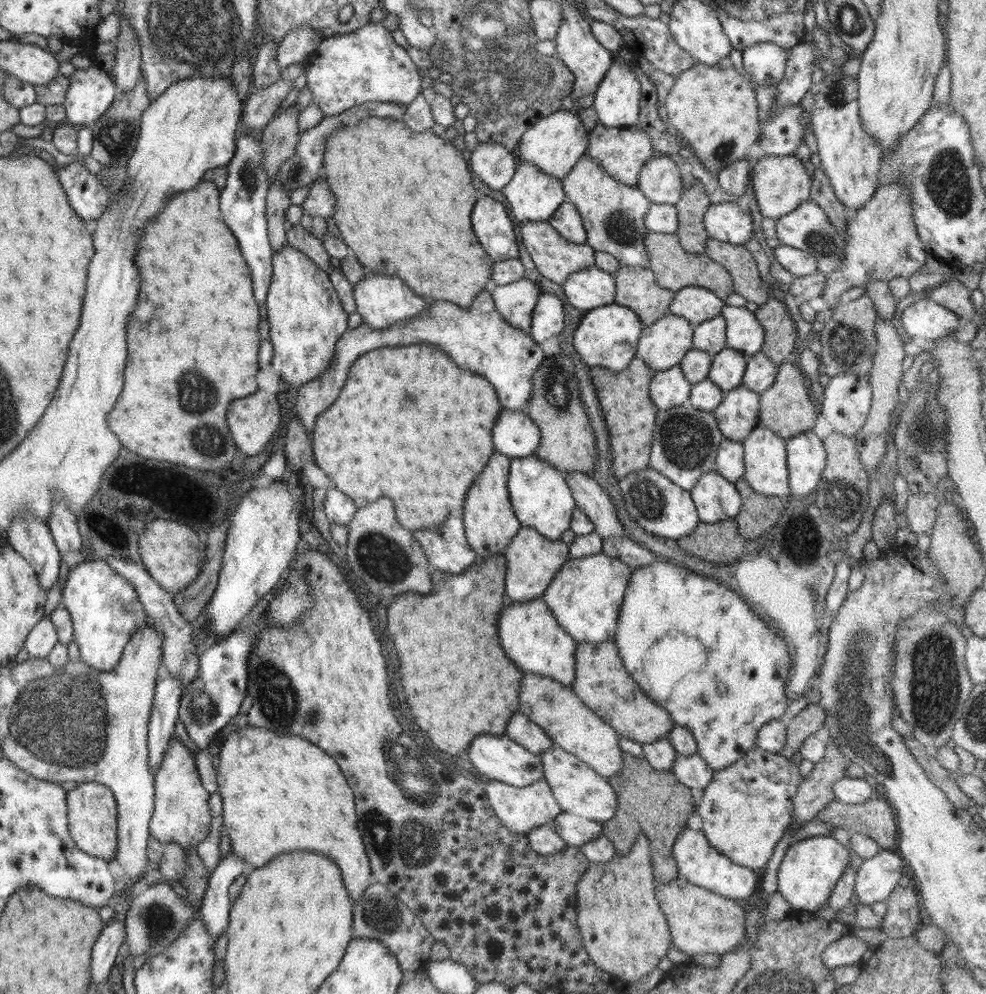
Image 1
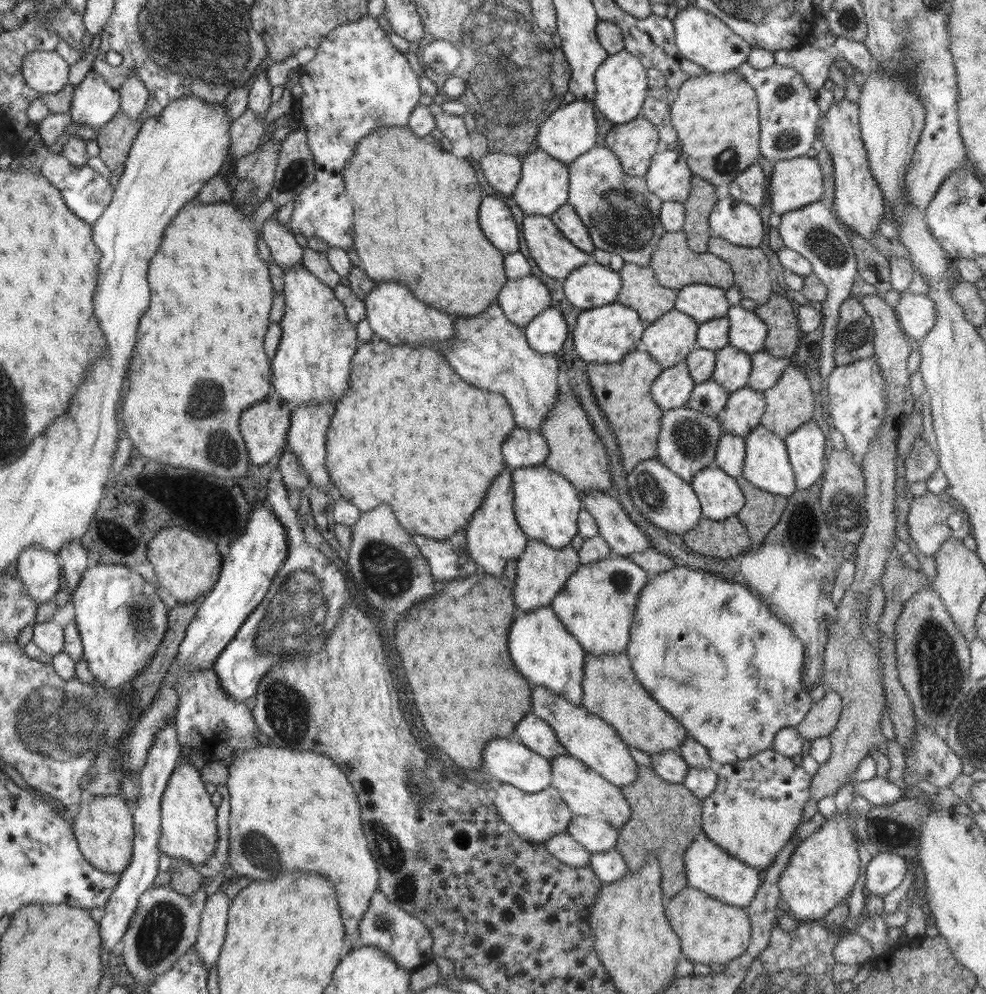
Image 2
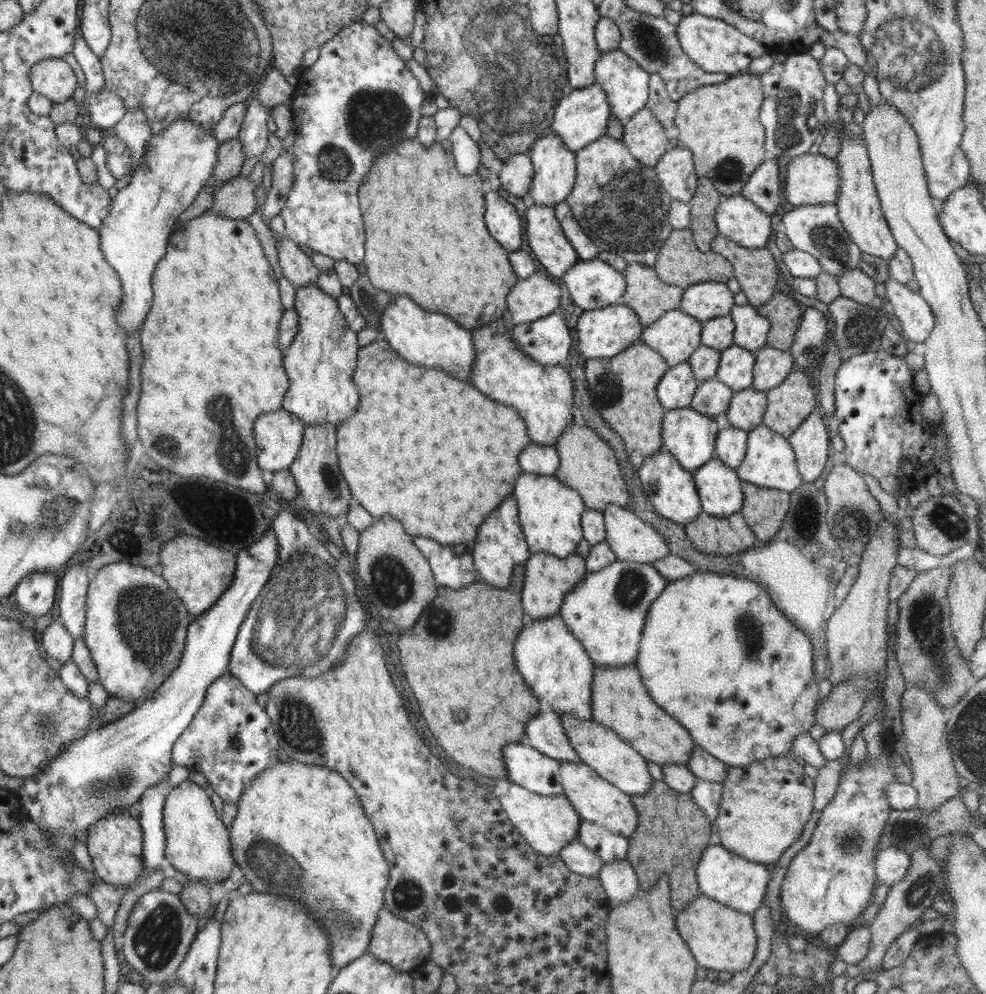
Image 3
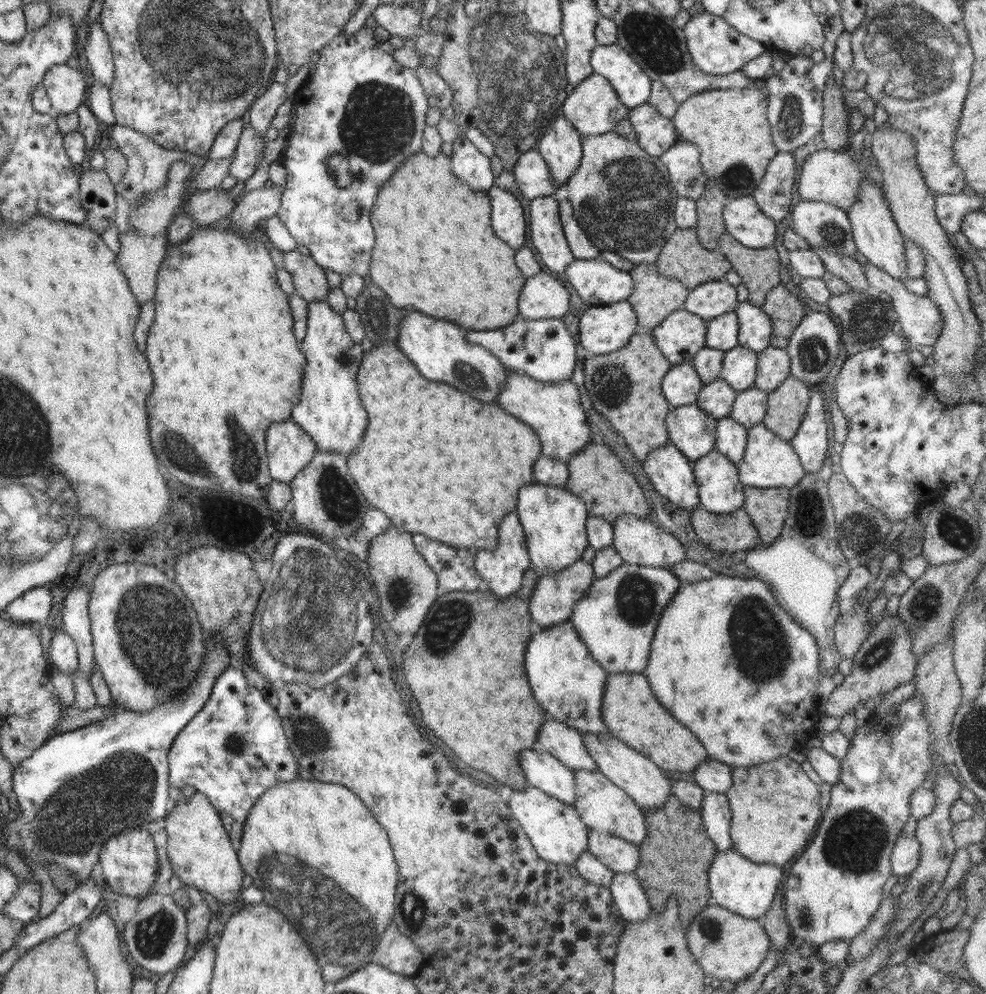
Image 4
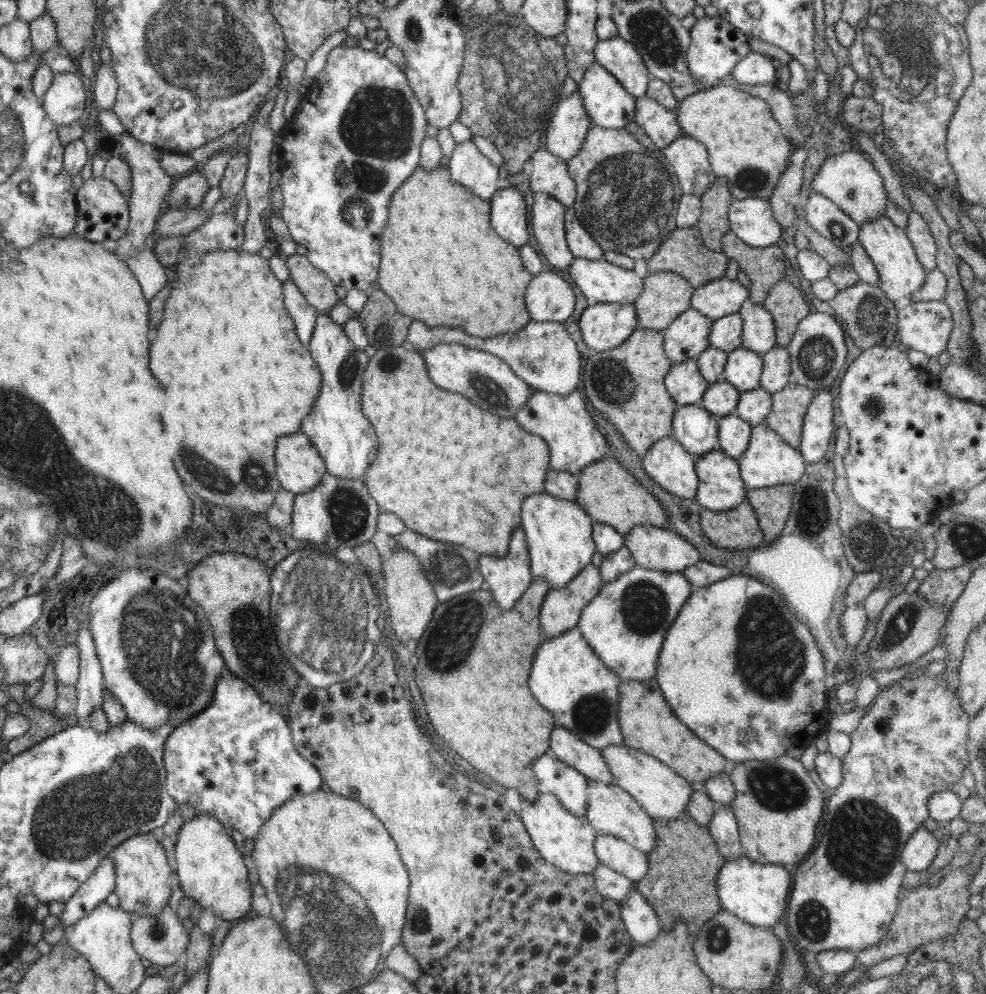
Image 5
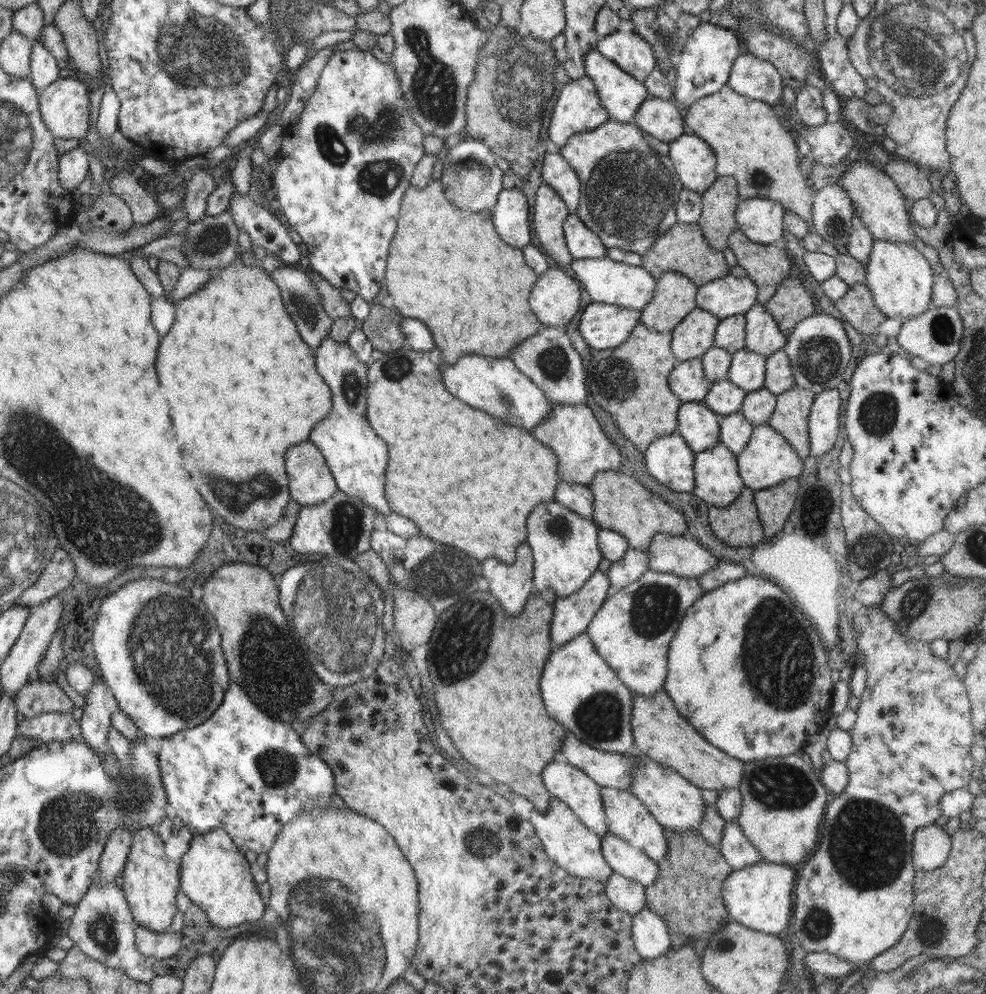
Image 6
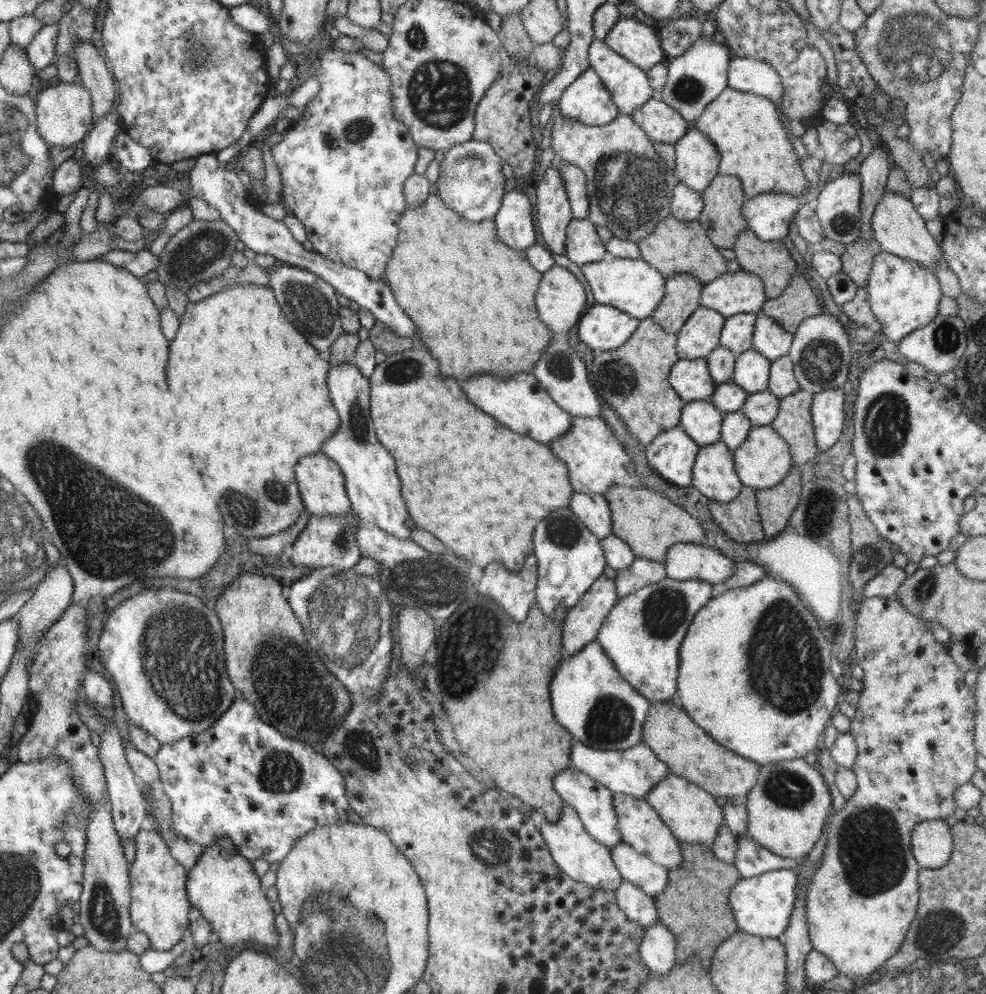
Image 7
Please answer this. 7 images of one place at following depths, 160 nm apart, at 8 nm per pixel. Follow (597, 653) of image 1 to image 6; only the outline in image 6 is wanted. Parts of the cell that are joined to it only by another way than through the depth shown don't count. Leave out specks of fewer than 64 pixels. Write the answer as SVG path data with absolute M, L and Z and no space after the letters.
M662 689L653 695L633 692L631 727L639 753L661 765L674 769L701 789L722 790L739 788L744 763L710 744L674 707L668 693Z

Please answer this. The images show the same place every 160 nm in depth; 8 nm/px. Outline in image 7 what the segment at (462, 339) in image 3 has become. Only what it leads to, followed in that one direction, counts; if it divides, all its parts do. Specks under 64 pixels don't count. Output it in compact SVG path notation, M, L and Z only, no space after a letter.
M516 373L504 380L490 374L482 374L460 382L460 386L466 392L468 400L480 410L484 410L510 430L530 436L545 445L549 446L555 438L570 430L573 416L552 400L533 373Z

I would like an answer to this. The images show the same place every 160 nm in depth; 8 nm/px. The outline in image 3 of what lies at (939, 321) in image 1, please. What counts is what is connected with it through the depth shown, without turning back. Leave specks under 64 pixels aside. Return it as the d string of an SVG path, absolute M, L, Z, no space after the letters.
M891 277L884 283L886 301L893 304L895 314L902 320L903 336L912 342L924 342L935 323L934 314L926 299Z

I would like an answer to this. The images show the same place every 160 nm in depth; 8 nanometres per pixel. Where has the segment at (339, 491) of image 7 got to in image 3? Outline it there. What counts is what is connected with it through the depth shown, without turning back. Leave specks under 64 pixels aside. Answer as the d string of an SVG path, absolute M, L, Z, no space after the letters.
M286 409L259 414L253 424L258 466L270 472L288 469L302 444L304 427Z

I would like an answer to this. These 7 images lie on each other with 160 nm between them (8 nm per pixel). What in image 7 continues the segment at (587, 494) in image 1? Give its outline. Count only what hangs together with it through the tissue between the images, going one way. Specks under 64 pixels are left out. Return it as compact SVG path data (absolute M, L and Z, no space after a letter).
M674 543L666 551L663 562L667 578L673 580L699 579L714 586L734 574L737 560L732 560L708 544Z

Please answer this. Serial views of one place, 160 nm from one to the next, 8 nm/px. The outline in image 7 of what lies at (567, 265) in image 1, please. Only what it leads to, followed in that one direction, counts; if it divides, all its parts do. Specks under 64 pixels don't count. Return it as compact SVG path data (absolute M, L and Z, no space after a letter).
M551 164L551 167L548 168L543 178L540 179L536 190L536 212L538 214L535 215L534 221L536 221L536 226L540 230L540 234L542 234L543 245L551 252L554 252L554 254L565 254L566 230L572 220L573 214L558 168L555 168Z

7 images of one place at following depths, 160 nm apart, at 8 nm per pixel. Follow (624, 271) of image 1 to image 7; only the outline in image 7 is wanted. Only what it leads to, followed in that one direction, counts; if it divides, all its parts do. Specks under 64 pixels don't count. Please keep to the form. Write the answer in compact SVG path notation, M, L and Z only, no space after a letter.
M676 273L665 280L665 293L651 317L666 331L678 334L687 318L701 305L699 298L704 283L688 273Z

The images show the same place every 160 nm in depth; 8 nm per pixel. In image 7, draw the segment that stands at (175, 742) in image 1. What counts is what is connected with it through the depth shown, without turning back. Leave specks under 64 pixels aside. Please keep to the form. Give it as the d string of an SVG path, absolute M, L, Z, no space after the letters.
M228 837L215 840L208 850L202 852L200 860L189 870L186 881L186 892L190 904L198 909L202 916L211 924L212 930L226 946L244 947L248 940L255 940L268 948L278 946L278 933L274 927L274 911L268 902L266 893L260 889L260 879L254 872L251 862L242 858L237 852L236 845Z

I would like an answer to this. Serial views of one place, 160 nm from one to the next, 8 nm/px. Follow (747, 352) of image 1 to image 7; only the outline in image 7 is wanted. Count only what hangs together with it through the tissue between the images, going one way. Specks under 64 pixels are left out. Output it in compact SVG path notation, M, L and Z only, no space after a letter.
M757 313L751 346L754 350L773 361L787 355L792 341L793 335L773 318Z

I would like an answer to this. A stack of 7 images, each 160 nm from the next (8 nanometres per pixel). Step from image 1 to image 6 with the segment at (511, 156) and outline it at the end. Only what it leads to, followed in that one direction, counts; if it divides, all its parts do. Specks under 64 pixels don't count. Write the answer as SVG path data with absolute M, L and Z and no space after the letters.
M555 149L546 153L544 166L542 166L542 180L562 198L569 214L577 211L581 195L580 179L570 164Z

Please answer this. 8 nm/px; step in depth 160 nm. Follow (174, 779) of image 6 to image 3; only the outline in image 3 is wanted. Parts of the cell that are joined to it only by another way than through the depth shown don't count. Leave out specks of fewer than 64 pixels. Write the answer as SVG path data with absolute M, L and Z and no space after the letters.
M226 670L215 678L214 683L207 686L204 702L198 714L172 747L171 761L178 766L186 766L191 772L202 772L210 782L209 787L212 787L224 803L238 804L243 790L257 777L257 774L280 761L278 749L278 737L274 734L268 713L256 701L256 695Z

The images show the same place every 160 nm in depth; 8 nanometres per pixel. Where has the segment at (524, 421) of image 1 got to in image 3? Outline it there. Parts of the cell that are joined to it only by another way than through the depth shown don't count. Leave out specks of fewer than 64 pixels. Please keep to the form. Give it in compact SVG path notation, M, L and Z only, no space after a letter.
M532 441L520 451L517 462L524 473L553 476L559 467L559 454L552 445Z

